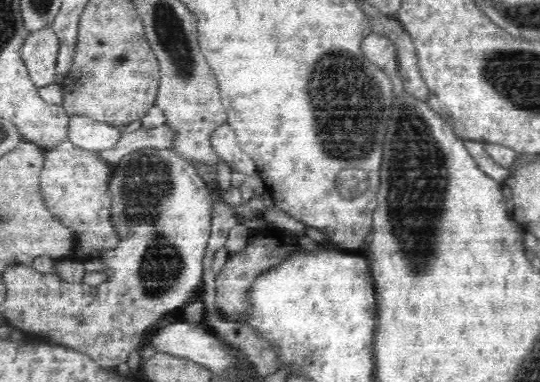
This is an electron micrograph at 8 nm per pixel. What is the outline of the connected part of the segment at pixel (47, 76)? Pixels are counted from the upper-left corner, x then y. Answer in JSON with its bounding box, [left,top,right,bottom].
[24,29,66,87]

